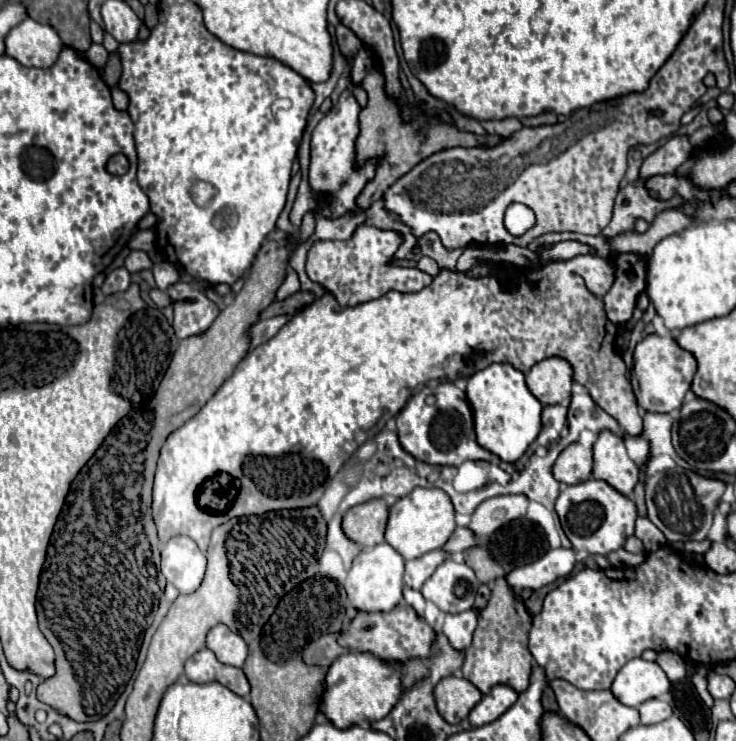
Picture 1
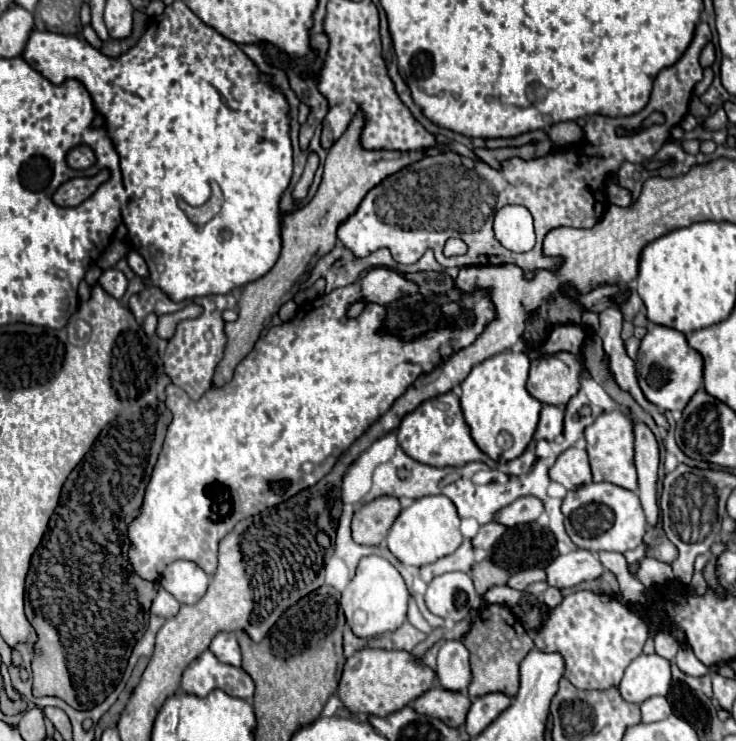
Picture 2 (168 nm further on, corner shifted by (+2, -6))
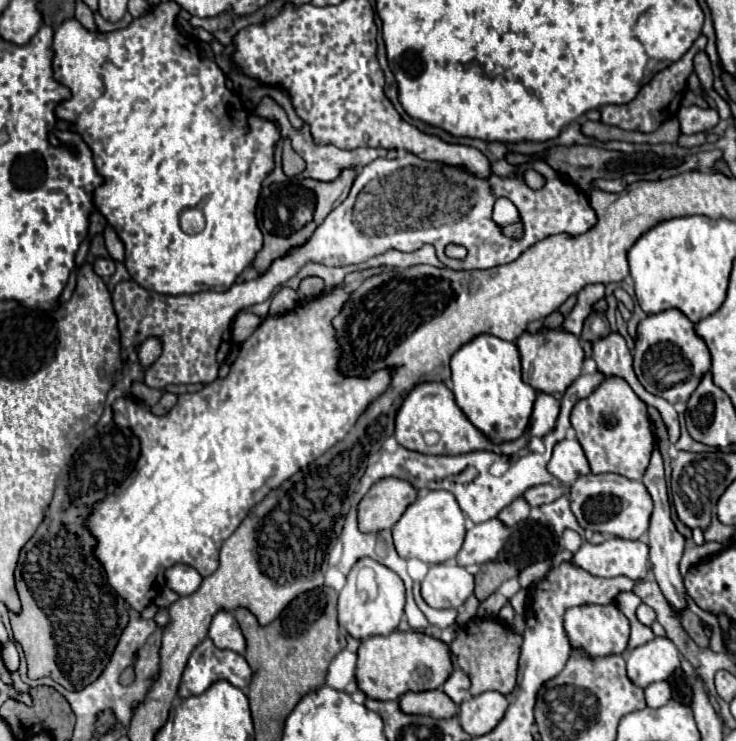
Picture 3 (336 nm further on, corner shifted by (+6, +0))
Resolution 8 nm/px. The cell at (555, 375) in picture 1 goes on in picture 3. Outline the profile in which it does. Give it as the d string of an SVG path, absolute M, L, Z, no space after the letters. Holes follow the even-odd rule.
M539 327L537 331L523 331L515 341L519 355L521 355L521 367L523 367L523 381L535 387L537 391L561 395L565 389L581 375L583 367L583 347L579 343L579 337L575 337L569 331L563 329L547 329Z

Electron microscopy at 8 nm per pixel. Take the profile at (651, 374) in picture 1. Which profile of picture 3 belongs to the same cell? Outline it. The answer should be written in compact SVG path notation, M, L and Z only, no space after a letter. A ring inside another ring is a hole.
M667 309L655 315L647 315L637 327L637 339L633 349L633 365L641 385L669 403L687 401L697 389L701 377L711 367L711 355L705 341L695 333L695 325L677 309Z

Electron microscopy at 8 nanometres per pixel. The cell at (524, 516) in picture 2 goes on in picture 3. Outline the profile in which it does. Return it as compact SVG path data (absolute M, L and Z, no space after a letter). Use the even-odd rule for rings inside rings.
M547 483L547 485L537 485L537 487L527 489L523 497L527 499L527 503L529 503L531 507L539 507L539 505L543 505L543 503L551 503L551 501L559 499L565 491L567 491L565 487L555 487L555 485L551 485L551 483Z

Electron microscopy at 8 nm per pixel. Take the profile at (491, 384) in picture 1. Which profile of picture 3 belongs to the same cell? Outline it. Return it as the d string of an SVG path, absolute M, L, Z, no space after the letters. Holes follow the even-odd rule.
M481 333L459 347L451 357L453 395L469 421L491 441L503 443L517 439L529 425L537 391L523 383L519 351L513 341Z

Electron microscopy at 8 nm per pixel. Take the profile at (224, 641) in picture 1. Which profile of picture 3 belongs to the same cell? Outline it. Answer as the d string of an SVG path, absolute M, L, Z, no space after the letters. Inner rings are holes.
M221 609L213 617L211 627L209 627L209 637L213 639L213 643L219 649L229 649L229 651L235 651L235 653L241 653L241 655L245 653L245 637L243 637L241 627L235 621L231 611Z

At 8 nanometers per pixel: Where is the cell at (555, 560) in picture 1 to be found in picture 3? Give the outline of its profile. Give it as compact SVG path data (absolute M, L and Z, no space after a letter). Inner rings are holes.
M607 537L601 545L583 543L573 557L573 565L597 577L625 575L633 581L643 581L651 569L649 545L617 537Z

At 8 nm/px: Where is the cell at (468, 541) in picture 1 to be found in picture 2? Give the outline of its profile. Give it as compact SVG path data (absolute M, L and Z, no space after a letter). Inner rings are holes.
M491 521L491 523L487 523L487 525L481 525L479 531L477 531L477 535L471 537L471 541L473 541L473 545L477 545L477 551L479 551L479 549L487 551L487 549L491 549L493 543L503 535L503 531L505 531L503 525Z

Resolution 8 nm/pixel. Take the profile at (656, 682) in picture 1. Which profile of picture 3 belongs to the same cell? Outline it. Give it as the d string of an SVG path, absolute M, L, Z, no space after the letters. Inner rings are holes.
M655 637L653 641L629 651L625 659L629 679L643 689L655 681L669 679L669 675L681 667L681 653L669 637Z

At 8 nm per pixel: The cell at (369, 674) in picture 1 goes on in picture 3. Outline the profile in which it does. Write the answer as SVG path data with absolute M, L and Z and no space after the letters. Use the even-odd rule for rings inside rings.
M393 631L391 635L377 635L361 641L357 651L357 683L359 689L371 699L399 699L409 691L439 689L453 673L451 649L439 637L431 637L419 631Z

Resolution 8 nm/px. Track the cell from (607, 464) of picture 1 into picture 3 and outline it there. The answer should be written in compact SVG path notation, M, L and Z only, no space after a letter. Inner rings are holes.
M605 377L601 385L571 411L571 425L577 431L591 473L619 473L629 479L641 479L649 467L655 439L647 415L647 405L621 377Z

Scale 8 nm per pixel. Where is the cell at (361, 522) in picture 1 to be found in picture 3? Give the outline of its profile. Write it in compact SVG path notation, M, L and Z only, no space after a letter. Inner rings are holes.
M393 477L377 481L359 503L359 529L365 533L391 529L417 495L409 481Z

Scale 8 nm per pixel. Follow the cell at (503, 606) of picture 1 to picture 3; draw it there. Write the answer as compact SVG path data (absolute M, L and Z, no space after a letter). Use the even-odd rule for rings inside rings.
M475 617L459 627L457 637L451 643L451 651L455 655L455 663L471 679L471 695L481 695L485 691L499 691L503 695L509 695L515 689L521 641L521 635L495 619Z

